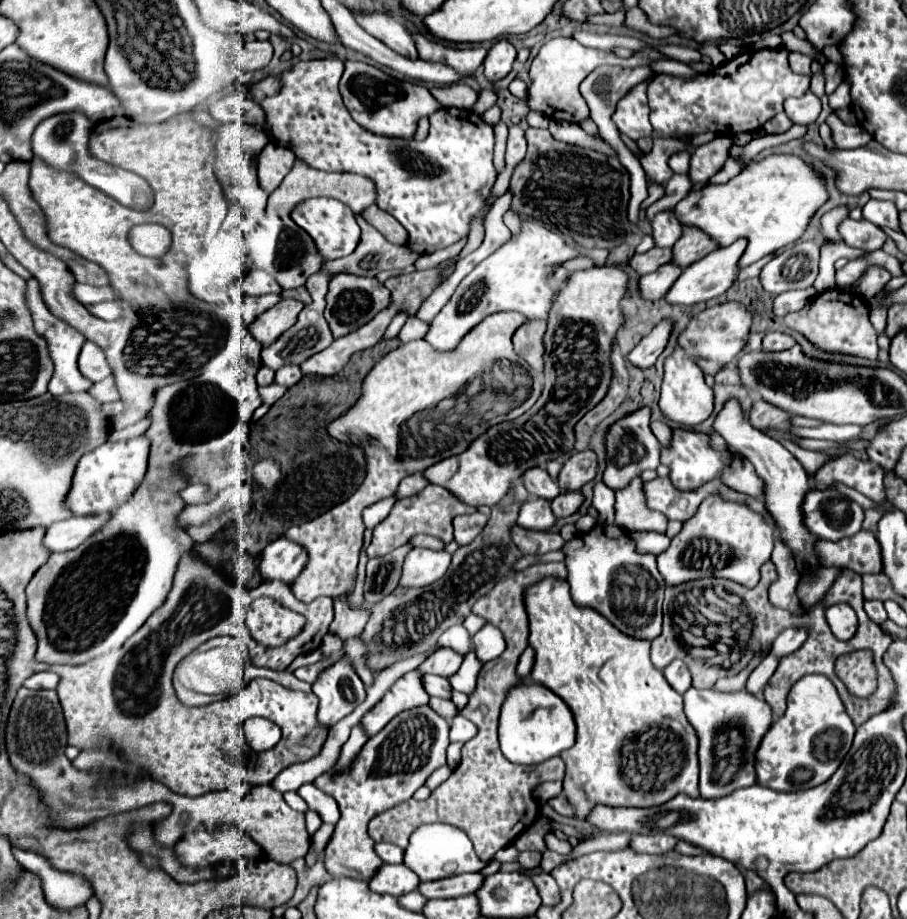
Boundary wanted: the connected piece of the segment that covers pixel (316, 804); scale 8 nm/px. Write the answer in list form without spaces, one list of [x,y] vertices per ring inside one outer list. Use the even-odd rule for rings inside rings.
[[[304,783],[300,789],[298,789],[298,795],[308,803],[308,807],[312,811],[316,811],[320,815],[320,819],[324,823],[336,823],[338,817],[340,817],[340,811],[338,811],[338,805],[336,801],[322,793],[314,783]]]

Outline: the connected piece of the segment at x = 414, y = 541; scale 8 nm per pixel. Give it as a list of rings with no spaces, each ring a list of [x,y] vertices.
[[[416,535],[416,537],[412,537],[412,539],[410,539],[410,545],[412,545],[412,547],[426,547],[426,549],[434,549],[434,551],[444,549],[442,541],[440,541],[440,539],[434,539],[434,537],[430,537],[430,535]]]

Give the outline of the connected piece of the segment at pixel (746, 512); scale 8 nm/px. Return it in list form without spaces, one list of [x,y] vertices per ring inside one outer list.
[[[710,497],[700,503],[698,511],[670,541],[670,547],[658,555],[658,571],[668,587],[702,577],[724,577],[744,587],[756,587],[760,567],[770,559],[772,547],[774,527],[762,515],[750,511],[746,505]]]

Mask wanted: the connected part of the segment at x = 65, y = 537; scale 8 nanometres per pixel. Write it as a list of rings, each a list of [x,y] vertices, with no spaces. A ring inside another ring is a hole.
[[[88,515],[88,517],[70,517],[50,525],[44,533],[44,547],[50,551],[70,551],[88,539],[110,515]]]

